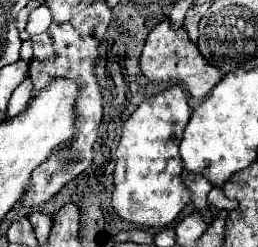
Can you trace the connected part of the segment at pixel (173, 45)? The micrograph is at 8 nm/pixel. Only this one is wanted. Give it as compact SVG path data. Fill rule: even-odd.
M168 19L158 23L146 37L146 45L144 45L144 51L140 57L140 69L152 83L182 83L182 85L186 85L194 99L204 99L212 91L212 87L222 79L222 73L216 67L212 67L200 55L196 43L192 43L188 39L186 29L184 27L172 29Z

